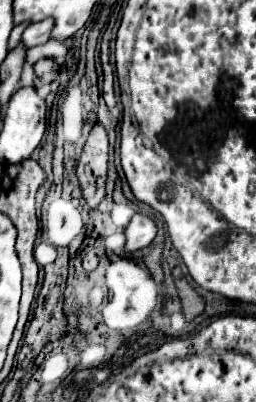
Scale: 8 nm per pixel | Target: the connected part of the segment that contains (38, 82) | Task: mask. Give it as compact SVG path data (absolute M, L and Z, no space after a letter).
M41 58L35 64L35 82L33 84L37 88L41 88L45 84L51 84L59 76L59 70L61 70L61 66L53 58Z

